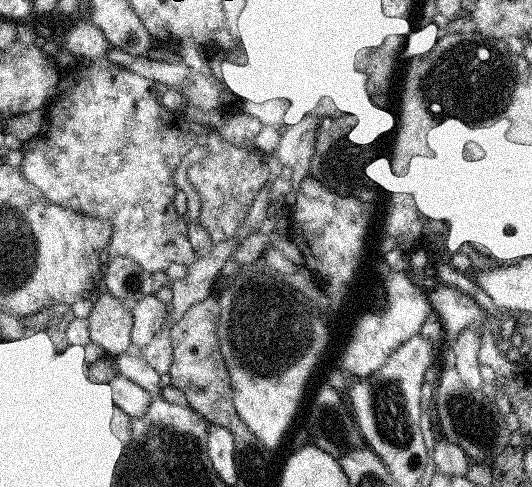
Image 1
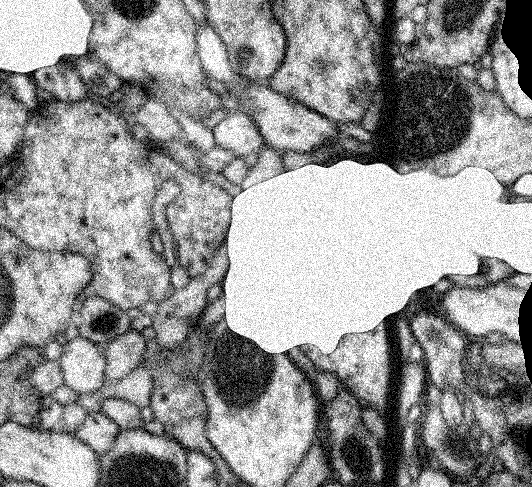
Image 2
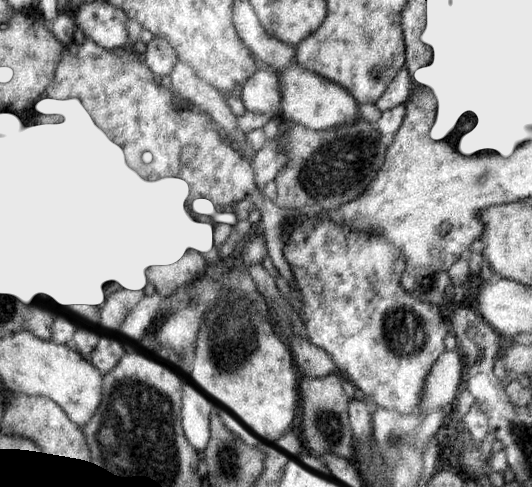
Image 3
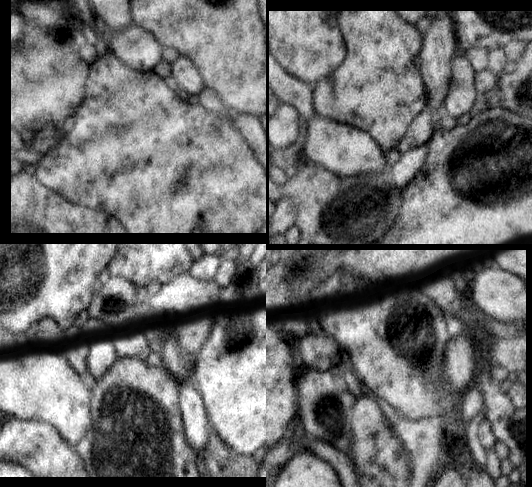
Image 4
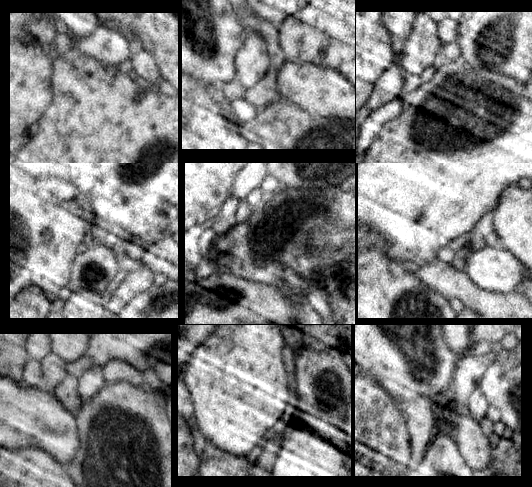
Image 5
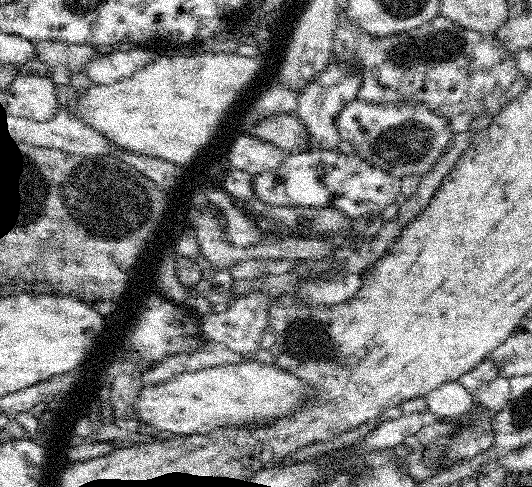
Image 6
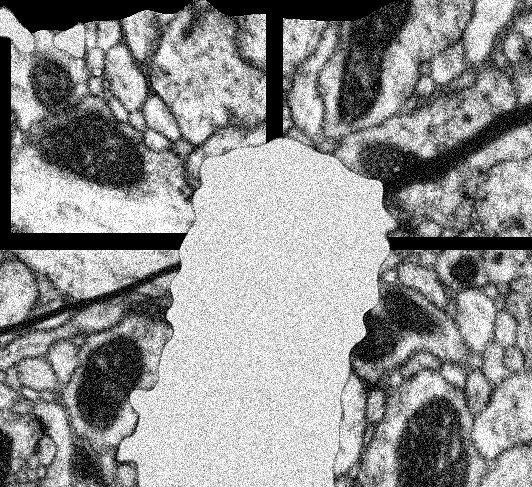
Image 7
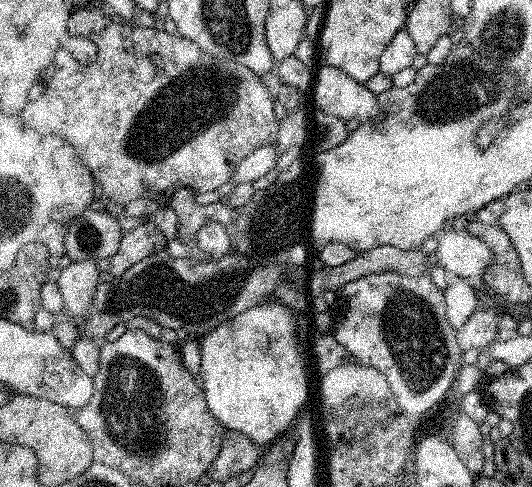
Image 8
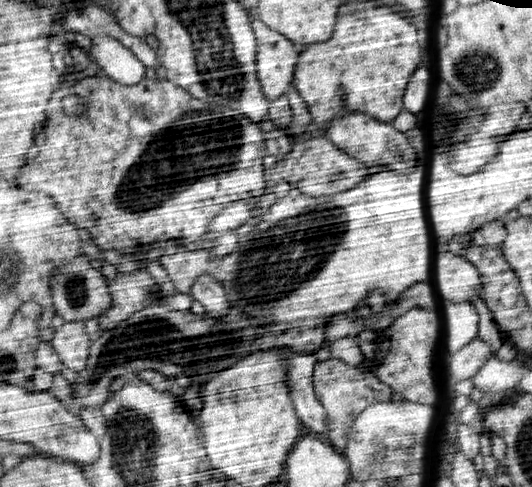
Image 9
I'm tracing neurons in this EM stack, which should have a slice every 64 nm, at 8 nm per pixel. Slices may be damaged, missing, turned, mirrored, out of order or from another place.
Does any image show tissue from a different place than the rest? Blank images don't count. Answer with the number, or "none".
6

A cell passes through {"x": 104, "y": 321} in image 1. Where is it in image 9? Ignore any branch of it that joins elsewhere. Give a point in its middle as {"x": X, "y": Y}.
{"x": 72, "y": 343}

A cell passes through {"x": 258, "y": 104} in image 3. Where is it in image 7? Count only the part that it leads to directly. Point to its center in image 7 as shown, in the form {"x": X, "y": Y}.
{"x": 306, "y": 107}

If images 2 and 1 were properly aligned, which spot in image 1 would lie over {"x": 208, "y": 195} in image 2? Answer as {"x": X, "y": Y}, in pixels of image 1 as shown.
{"x": 237, "y": 161}

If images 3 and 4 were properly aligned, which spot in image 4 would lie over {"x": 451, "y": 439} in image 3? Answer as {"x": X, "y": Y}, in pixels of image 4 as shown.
{"x": 460, "y": 438}

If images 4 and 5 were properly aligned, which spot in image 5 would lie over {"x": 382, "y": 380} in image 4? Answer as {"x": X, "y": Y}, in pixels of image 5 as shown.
{"x": 375, "y": 359}

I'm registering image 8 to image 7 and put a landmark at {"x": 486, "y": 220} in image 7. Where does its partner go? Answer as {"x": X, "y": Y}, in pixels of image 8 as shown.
{"x": 87, "y": 200}

